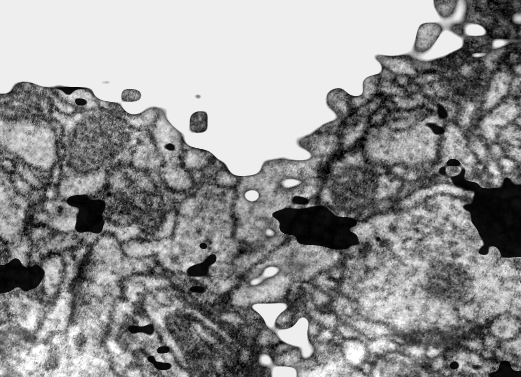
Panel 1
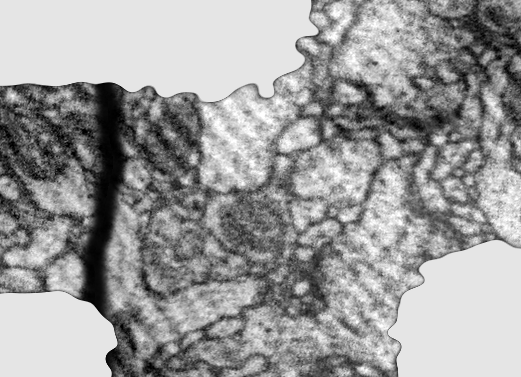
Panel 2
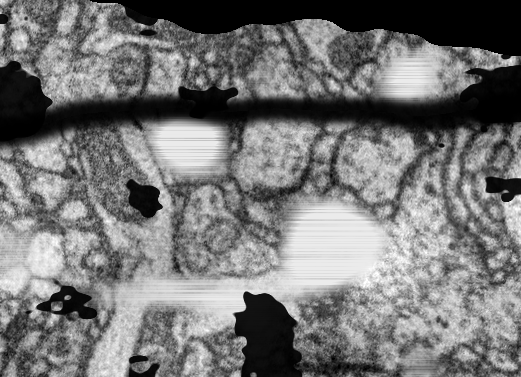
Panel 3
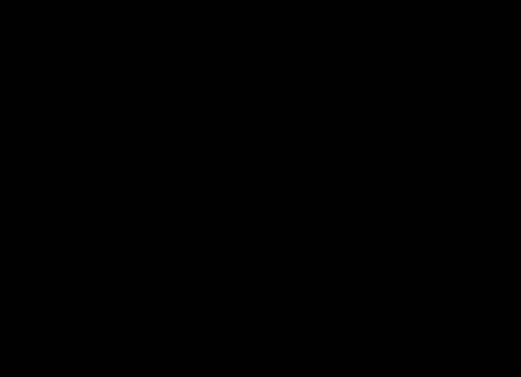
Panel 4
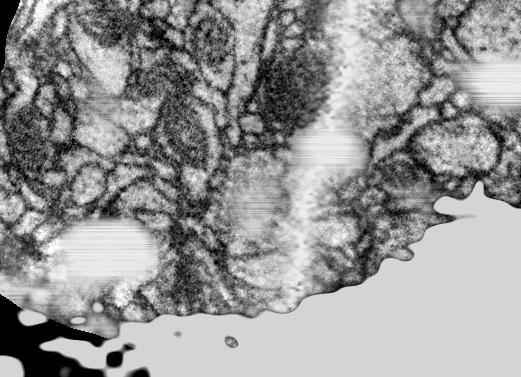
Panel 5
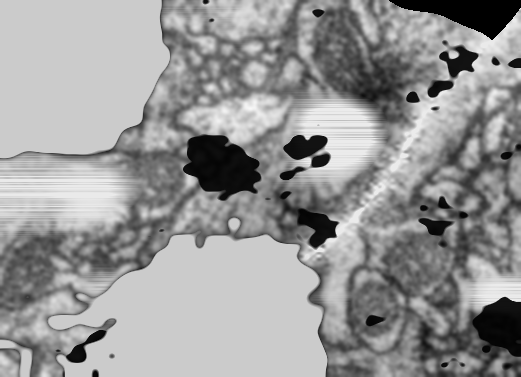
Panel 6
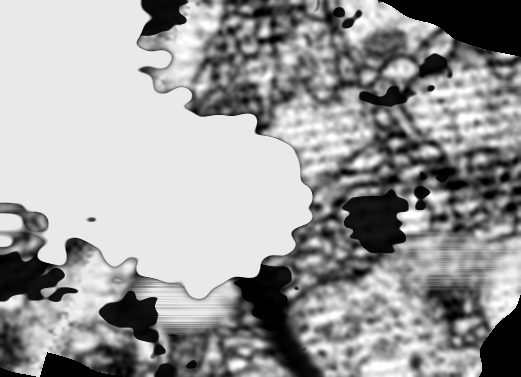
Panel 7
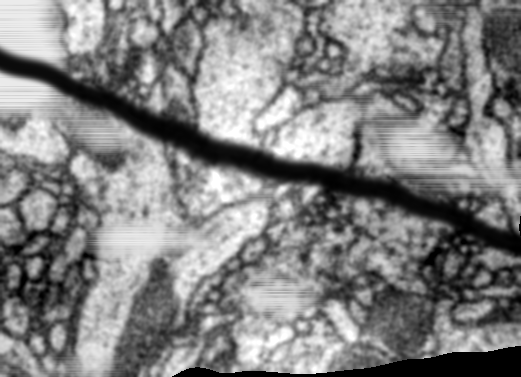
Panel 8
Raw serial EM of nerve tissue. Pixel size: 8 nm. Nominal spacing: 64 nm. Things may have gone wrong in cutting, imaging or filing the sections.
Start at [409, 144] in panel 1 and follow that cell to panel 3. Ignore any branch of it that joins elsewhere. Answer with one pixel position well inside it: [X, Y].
[375, 162]

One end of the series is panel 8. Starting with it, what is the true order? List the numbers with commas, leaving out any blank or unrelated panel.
8, 2, 3, 7, 5, 1, 6

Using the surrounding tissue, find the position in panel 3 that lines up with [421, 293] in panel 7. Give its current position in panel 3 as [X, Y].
[452, 234]

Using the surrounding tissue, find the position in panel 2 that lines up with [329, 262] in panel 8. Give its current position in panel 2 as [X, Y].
[313, 351]

